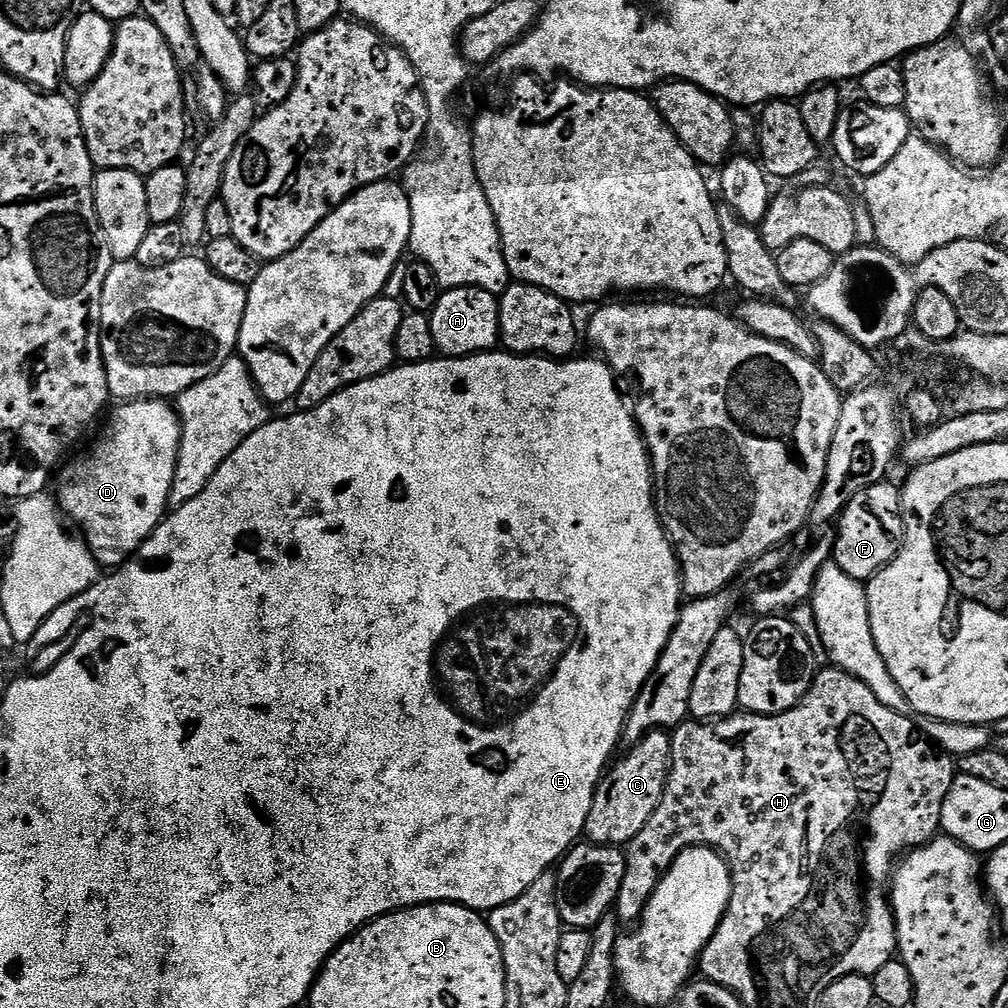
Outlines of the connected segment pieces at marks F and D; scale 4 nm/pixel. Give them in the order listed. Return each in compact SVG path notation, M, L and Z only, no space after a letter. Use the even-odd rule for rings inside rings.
M889 482L871 484L844 507L834 531L834 547L832 549L832 560L850 578L867 582L873 576L888 565L900 552L900 545L904 543L904 505L902 503L902 492Z
M167 399L130 400L116 407L120 408L114 409L115 407L113 407L111 409L111 412L113 411L112 417L109 418L108 425L105 426L104 433L100 436L100 441L98 441L85 456L80 456L77 460L69 459L67 463L59 469L58 480L60 476L60 485L54 489L54 495L59 503L60 511L64 513L65 517L67 517L73 525L76 523L77 526L80 527L80 529L78 529L79 535L92 552L92 557L108 570L115 570L119 568L124 561L132 559L137 550L147 542L149 534L160 525L160 521L164 519L166 513L169 511L168 495L172 489L174 470L178 462L178 454L180 453L180 414Z

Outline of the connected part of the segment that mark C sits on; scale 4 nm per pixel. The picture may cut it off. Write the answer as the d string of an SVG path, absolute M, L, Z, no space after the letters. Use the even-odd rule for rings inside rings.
M667 731L651 732L631 745L629 756L617 759L600 777L596 793L586 818L584 836L593 844L626 846L650 822L650 814L658 810L666 790L668 771L672 761L672 738Z

